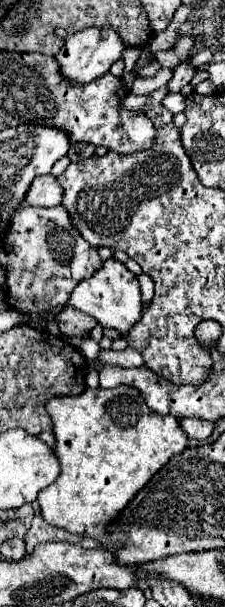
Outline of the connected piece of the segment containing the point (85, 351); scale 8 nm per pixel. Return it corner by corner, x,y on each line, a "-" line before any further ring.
91,338
85,340
79,347
79,350
86,359
96,359
100,349
99,343

